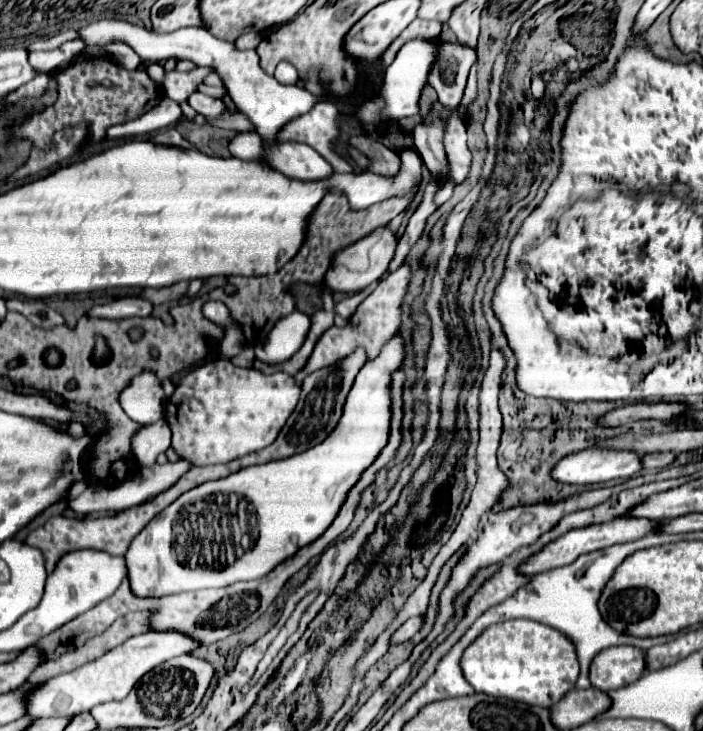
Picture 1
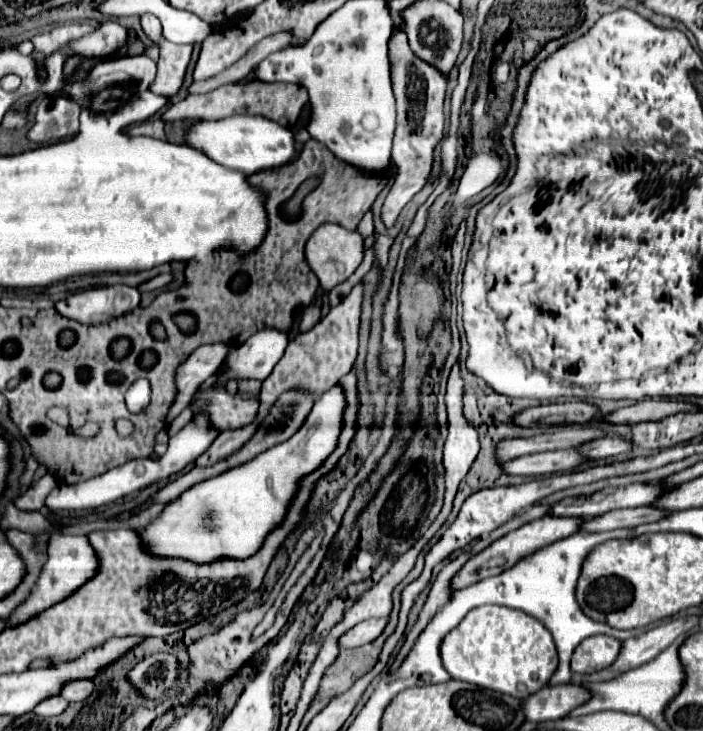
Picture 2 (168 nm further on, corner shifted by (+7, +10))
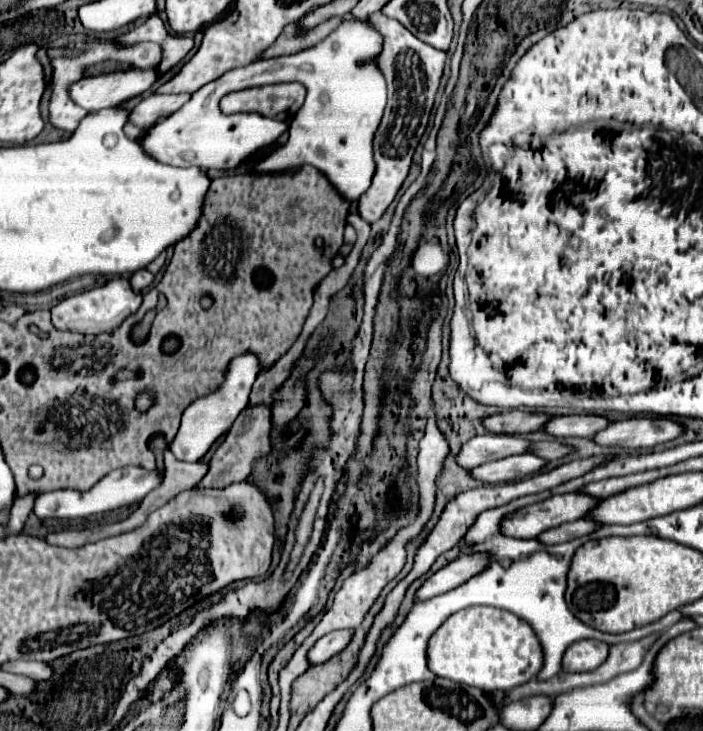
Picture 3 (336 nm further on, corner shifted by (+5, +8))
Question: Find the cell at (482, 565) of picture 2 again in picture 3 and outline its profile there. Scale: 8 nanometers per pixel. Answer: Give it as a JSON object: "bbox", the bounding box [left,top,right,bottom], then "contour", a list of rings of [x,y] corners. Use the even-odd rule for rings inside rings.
{"bbox":[417,553,491,601],"contour":[[[489,553],[461,555],[459,559],[451,561],[449,565],[445,565],[437,573],[433,573],[423,583],[423,587],[417,591],[417,599],[419,601],[427,601],[427,599],[443,595],[443,593],[447,593],[451,589],[457,589],[459,585],[467,583],[473,575],[479,575],[481,571],[485,571],[489,561],[491,561]]]}

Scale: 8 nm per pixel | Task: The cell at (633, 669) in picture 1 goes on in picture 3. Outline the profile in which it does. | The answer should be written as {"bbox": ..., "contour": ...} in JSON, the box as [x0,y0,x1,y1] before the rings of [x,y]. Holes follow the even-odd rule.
{"bbox":[563,639,609,673],"contour":[[[595,639],[577,641],[563,655],[563,671],[571,671],[571,673],[593,671],[605,663],[607,655],[609,655],[607,643],[601,643]]]}

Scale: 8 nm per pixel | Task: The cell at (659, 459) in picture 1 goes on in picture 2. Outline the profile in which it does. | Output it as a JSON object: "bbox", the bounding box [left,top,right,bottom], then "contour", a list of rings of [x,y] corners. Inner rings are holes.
{"bbox":[577,437,633,459],"contour":[[[599,437],[595,441],[587,441],[577,447],[577,451],[589,459],[605,459],[629,449],[633,449],[633,445],[623,437]]]}

